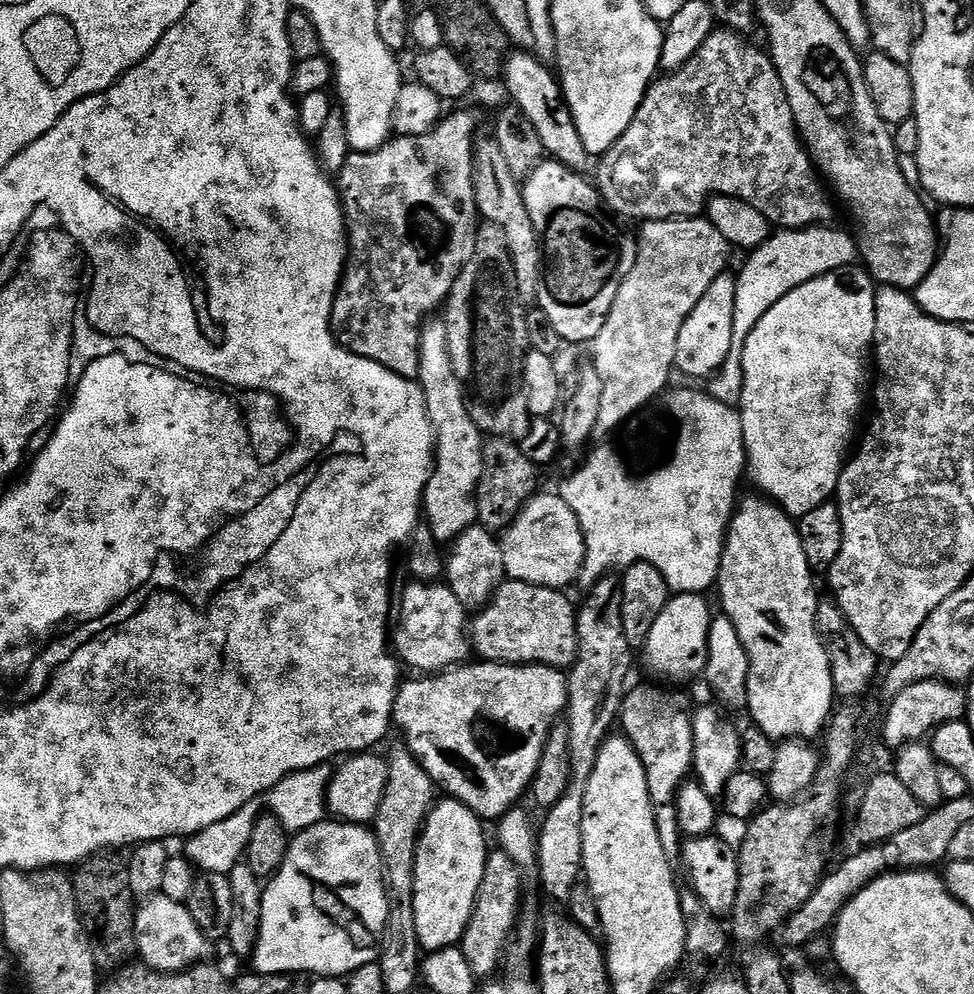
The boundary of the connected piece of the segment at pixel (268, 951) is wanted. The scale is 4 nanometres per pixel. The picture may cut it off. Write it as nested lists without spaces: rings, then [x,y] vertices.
[[[325,822],[310,826],[310,830],[295,833],[288,845],[288,853],[282,866],[264,884],[264,897],[262,898],[262,922],[258,942],[250,957],[251,967],[262,974],[297,974],[296,972],[312,972],[317,976],[347,977],[348,973],[358,970],[358,966],[366,966],[377,959],[378,949],[384,938],[384,927],[388,921],[388,890],[384,882],[384,867],[382,854],[376,841],[376,833],[371,827],[362,824],[349,824],[347,822]]]

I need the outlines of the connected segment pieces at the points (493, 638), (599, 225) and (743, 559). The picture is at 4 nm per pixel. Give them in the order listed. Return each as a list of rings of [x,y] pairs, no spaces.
[[[505,579],[486,607],[479,609],[470,620],[470,644],[481,661],[494,664],[544,664],[548,668],[571,669],[578,654],[576,629],[577,605],[564,597],[563,591]]]
[[[548,158],[522,184],[528,213],[534,218],[552,216],[548,229],[542,232],[544,263],[538,308],[554,322],[561,341],[569,340],[572,346],[595,341],[610,306],[614,306],[618,286],[622,286],[636,261],[635,243],[624,237],[617,221],[606,211],[595,183],[584,179],[588,178]]]
[[[759,495],[748,496],[739,501],[736,511],[726,525],[724,534],[724,553],[720,559],[720,604],[723,615],[728,616],[734,622],[734,630],[738,630],[738,638],[742,638],[742,646],[746,650],[746,658],[750,658],[750,674],[748,675],[748,707],[747,715],[752,715],[751,723],[767,734],[772,740],[783,742],[786,740],[815,741],[828,726],[828,721],[834,711],[834,693],[832,690],[832,675],[830,674],[830,662],[824,649],[824,643],[820,641],[820,635],[816,629],[816,584],[812,567],[806,562],[806,554],[802,550],[802,542],[798,538],[796,520],[789,516],[779,504]]]

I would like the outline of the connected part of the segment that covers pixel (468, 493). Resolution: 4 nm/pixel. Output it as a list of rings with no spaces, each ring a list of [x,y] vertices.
[[[440,318],[425,320],[420,329],[420,374],[418,377],[420,389],[424,392],[424,405],[428,411],[428,421],[432,424],[434,437],[434,463],[428,485],[422,501],[422,516],[430,526],[434,538],[441,545],[451,545],[464,531],[477,523],[476,495],[478,494],[479,478],[482,476],[483,448],[485,437],[474,426],[474,418],[470,418],[468,402],[464,399],[464,386],[454,374],[454,366],[450,362],[448,349],[448,326]]]

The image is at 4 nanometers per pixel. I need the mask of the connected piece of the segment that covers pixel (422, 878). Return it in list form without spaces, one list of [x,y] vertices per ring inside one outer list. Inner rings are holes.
[[[451,798],[433,804],[432,811],[424,821],[414,866],[414,922],[418,925],[418,942],[425,953],[454,948],[463,941],[478,898],[478,886],[482,886],[482,874],[486,870],[490,851],[490,845],[484,841],[483,827],[485,825],[479,816],[475,816],[462,802]]]

